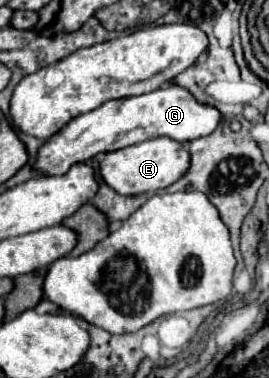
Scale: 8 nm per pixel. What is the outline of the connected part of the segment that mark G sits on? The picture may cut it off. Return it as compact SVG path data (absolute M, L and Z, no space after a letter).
M167 83L139 97L107 101L101 107L71 119L39 147L37 159L31 167L41 175L63 175L75 163L85 163L99 153L119 151L123 147L137 145L153 137L169 137L179 143L205 137L217 129L219 121L221 113L215 107L201 105L187 89Z

